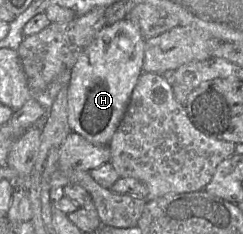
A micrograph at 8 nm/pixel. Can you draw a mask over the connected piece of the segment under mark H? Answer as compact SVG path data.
M128 18L105 25L72 68L67 114L72 132L96 145L109 145L143 73L145 38Z

